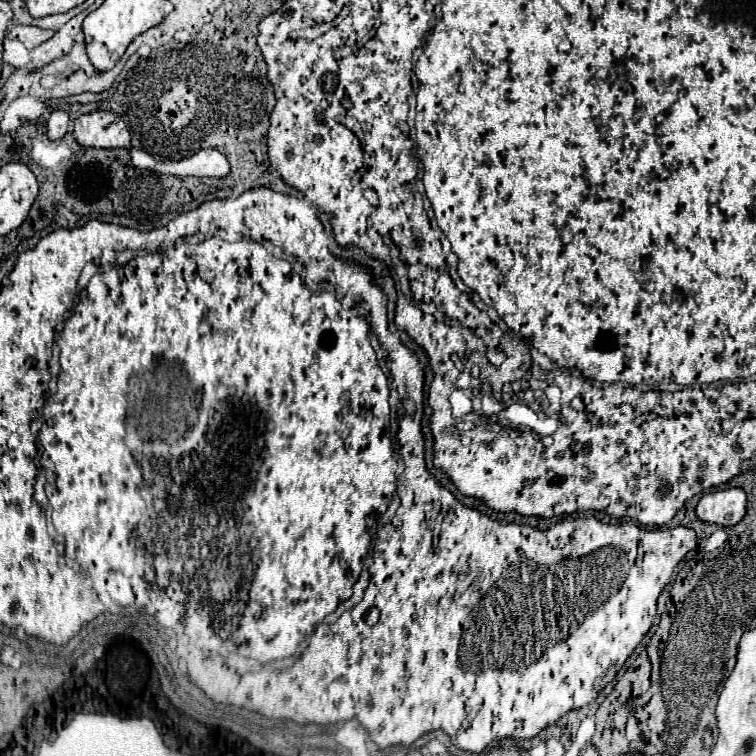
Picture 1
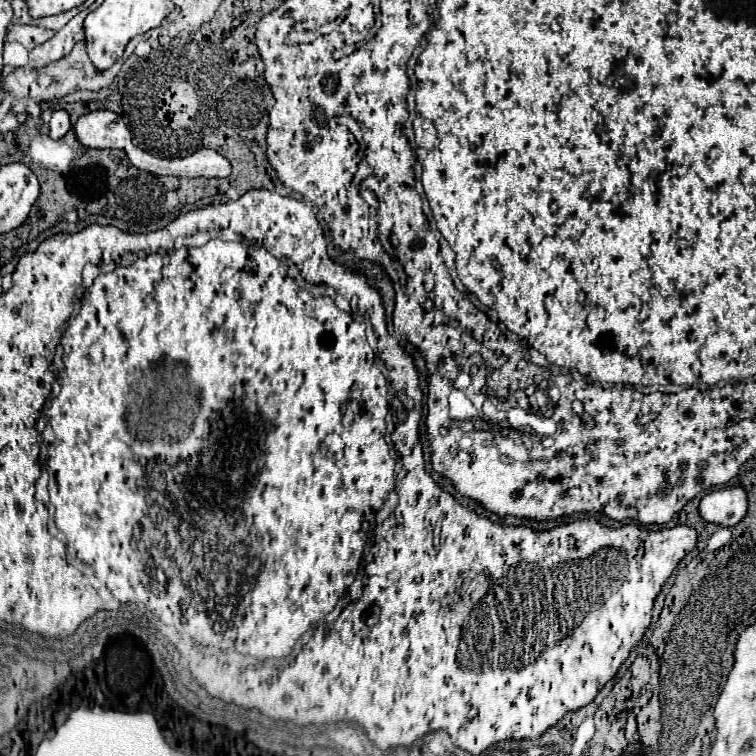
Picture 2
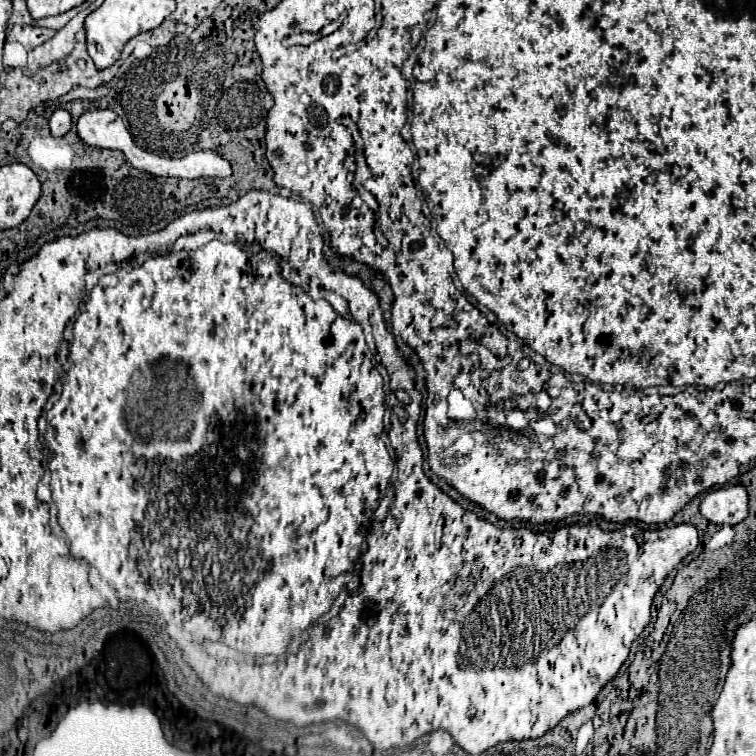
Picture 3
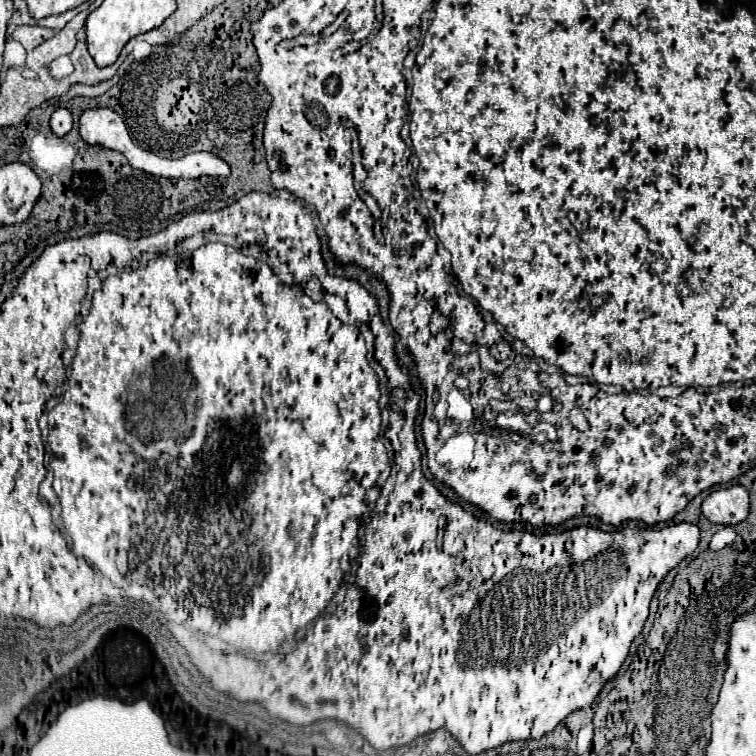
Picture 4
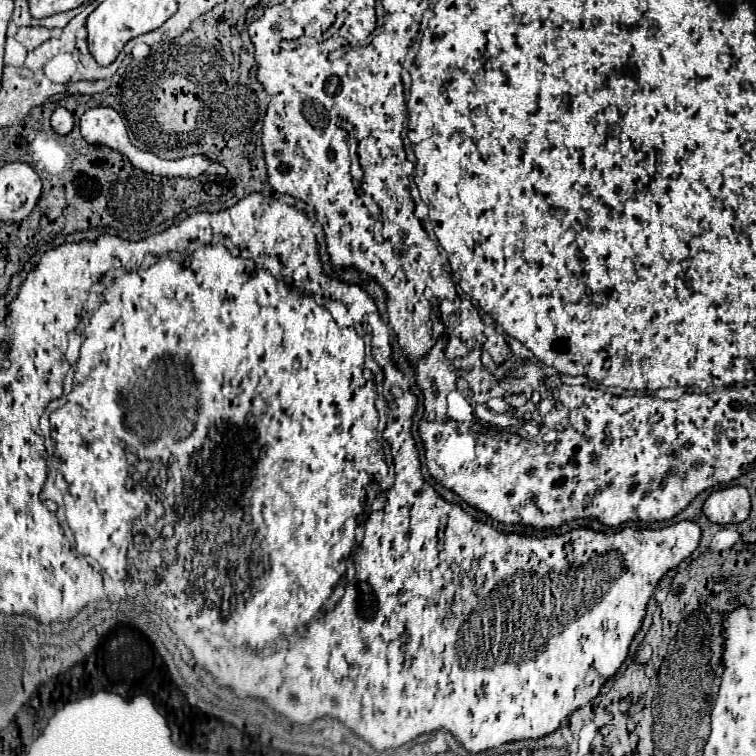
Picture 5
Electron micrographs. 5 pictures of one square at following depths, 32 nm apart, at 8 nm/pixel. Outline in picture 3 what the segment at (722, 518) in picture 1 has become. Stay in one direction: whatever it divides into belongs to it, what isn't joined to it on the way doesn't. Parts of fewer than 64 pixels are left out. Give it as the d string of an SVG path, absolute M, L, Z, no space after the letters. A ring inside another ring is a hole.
M728 486L708 492L700 504L700 514L714 524L736 526L748 516L748 494L744 486Z

